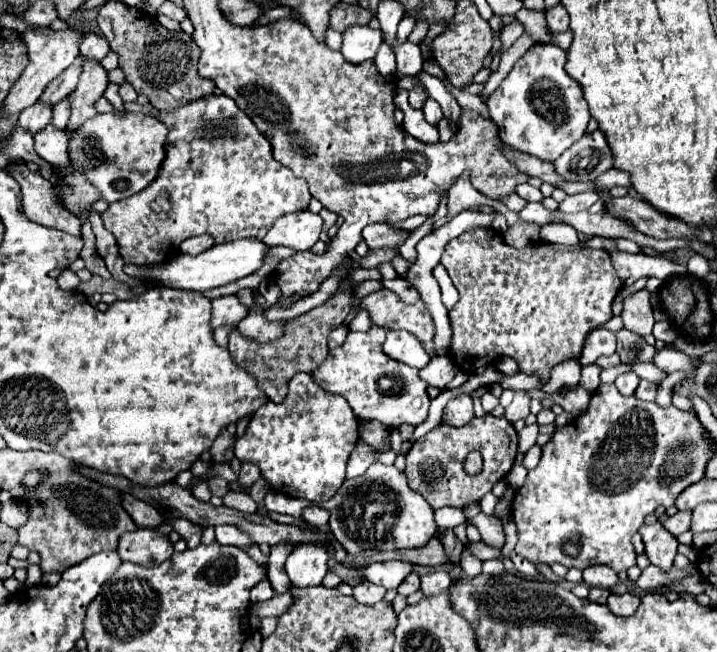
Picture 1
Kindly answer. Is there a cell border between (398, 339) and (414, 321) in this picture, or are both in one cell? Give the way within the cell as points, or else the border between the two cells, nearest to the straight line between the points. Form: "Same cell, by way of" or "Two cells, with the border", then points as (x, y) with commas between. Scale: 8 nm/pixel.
Two cells, with the border (387, 330), (411, 332), (424, 345), (425, 351), (434, 356)

